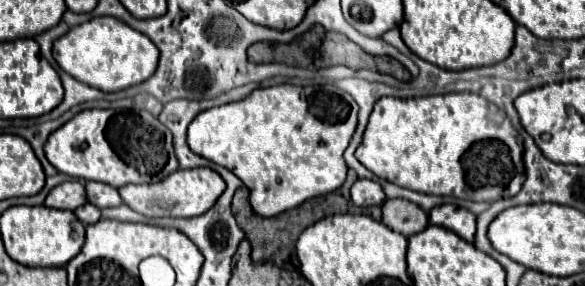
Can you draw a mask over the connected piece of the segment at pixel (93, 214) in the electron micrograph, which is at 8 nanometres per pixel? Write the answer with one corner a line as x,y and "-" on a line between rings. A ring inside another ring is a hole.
84,204
84,206
76,208
74,214
76,214
76,218
78,218
84,226
96,224
96,222
100,220
100,210
98,210
96,206
92,206
92,204

